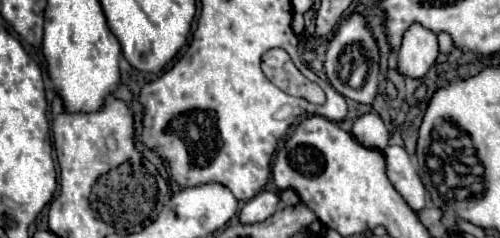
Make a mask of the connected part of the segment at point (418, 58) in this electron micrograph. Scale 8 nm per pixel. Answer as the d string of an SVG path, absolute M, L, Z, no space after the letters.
M412 24L398 50L398 70L410 78L422 78L438 58L436 34L420 24Z

